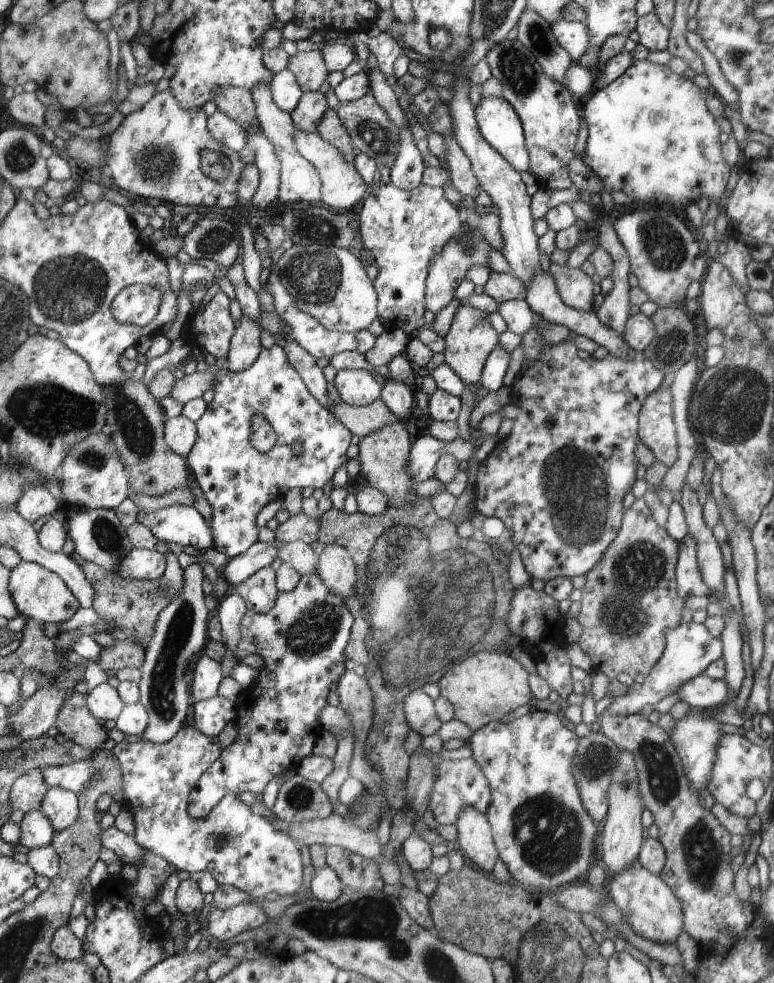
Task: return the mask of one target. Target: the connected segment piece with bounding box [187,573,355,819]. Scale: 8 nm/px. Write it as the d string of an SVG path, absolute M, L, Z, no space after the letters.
M317 573L305 574L294 590L279 592L270 612L262 614L249 611L243 614L239 624L241 639L233 652L240 659L249 654L258 654L264 660L256 684L249 690L252 715L250 720L235 720L238 735L191 789L187 811L192 818L206 817L228 795L238 795L240 792L260 794L274 776L288 771L288 764L298 764L303 758L313 754L314 744L324 729L319 721L319 714L328 706L330 684L336 684L338 678L344 674L347 657L344 656L344 646L348 638L351 638L350 626L354 626L355 622L354 615L348 612L344 601L320 580Z

